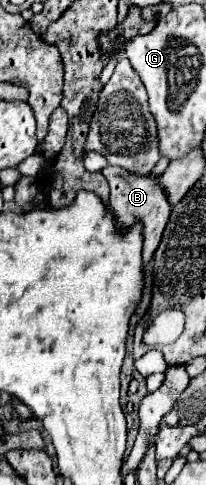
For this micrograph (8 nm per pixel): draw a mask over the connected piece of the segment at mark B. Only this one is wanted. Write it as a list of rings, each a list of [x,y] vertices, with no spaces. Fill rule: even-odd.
[[[114,165],[104,167],[102,173],[110,185],[110,205],[112,205],[112,211],[116,213],[118,225],[128,227],[128,225],[132,225],[134,219],[140,219],[144,223],[144,247],[146,247],[144,249],[144,263],[148,263],[160,243],[162,231],[164,231],[168,217],[172,213],[172,205],[168,201],[168,195],[164,193],[164,189],[160,187],[160,181],[158,181],[160,175],[148,173],[146,177],[140,177],[138,173],[128,173],[128,171],[122,171],[120,167],[114,167]],[[148,219],[150,219],[150,223],[148,223]]]

